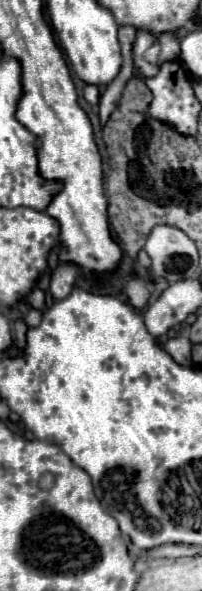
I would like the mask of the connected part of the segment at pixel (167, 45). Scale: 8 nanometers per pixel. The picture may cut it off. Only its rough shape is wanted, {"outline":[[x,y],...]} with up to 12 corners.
{"outline":[[177,32],[159,34],[163,62],[181,56]]}

